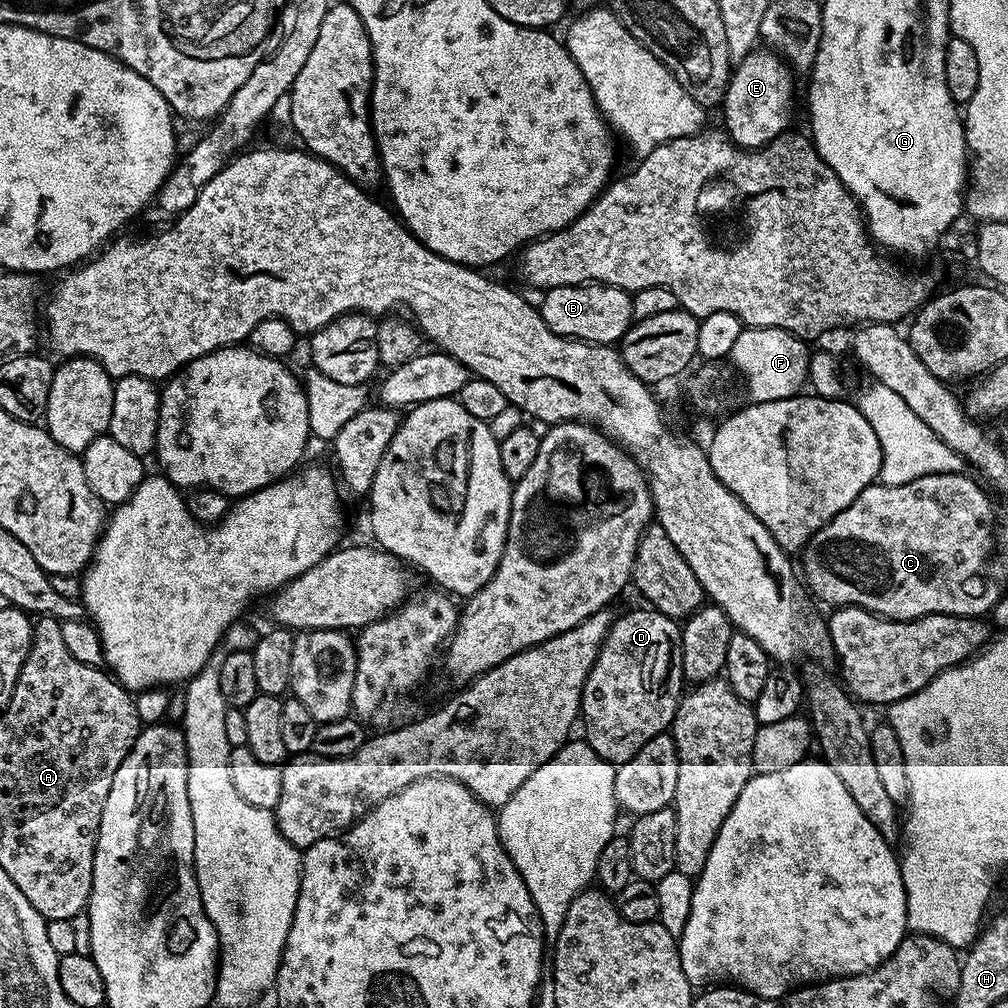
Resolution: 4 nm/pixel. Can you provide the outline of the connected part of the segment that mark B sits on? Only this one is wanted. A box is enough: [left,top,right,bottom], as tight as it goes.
[538,284,634,345]

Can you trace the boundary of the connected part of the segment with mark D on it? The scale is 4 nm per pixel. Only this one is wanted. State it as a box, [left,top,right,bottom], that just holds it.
[580,606,686,766]

